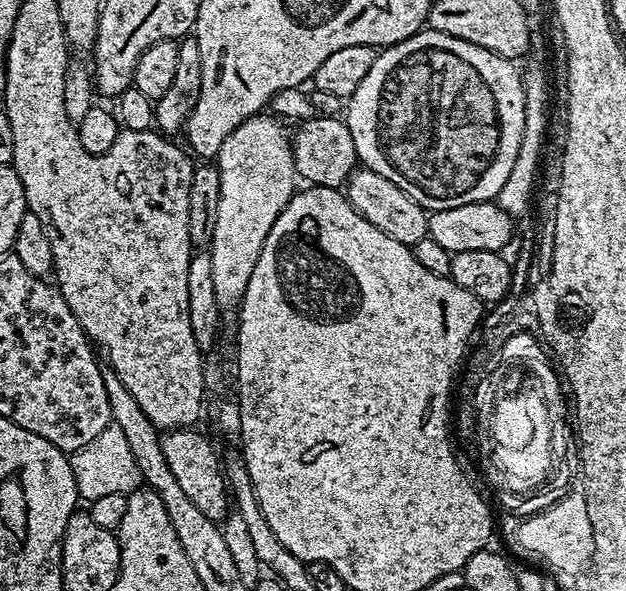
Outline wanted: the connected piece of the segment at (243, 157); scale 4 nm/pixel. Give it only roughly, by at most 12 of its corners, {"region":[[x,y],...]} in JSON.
{"region":[[251,115],[214,160],[210,244],[224,313],[244,300],[298,190],[290,131]]}

